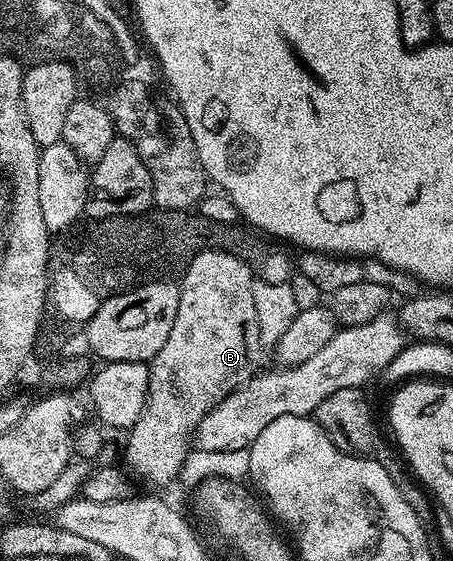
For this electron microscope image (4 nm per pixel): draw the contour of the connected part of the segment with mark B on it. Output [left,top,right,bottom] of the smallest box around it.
[124,249,262,491]

